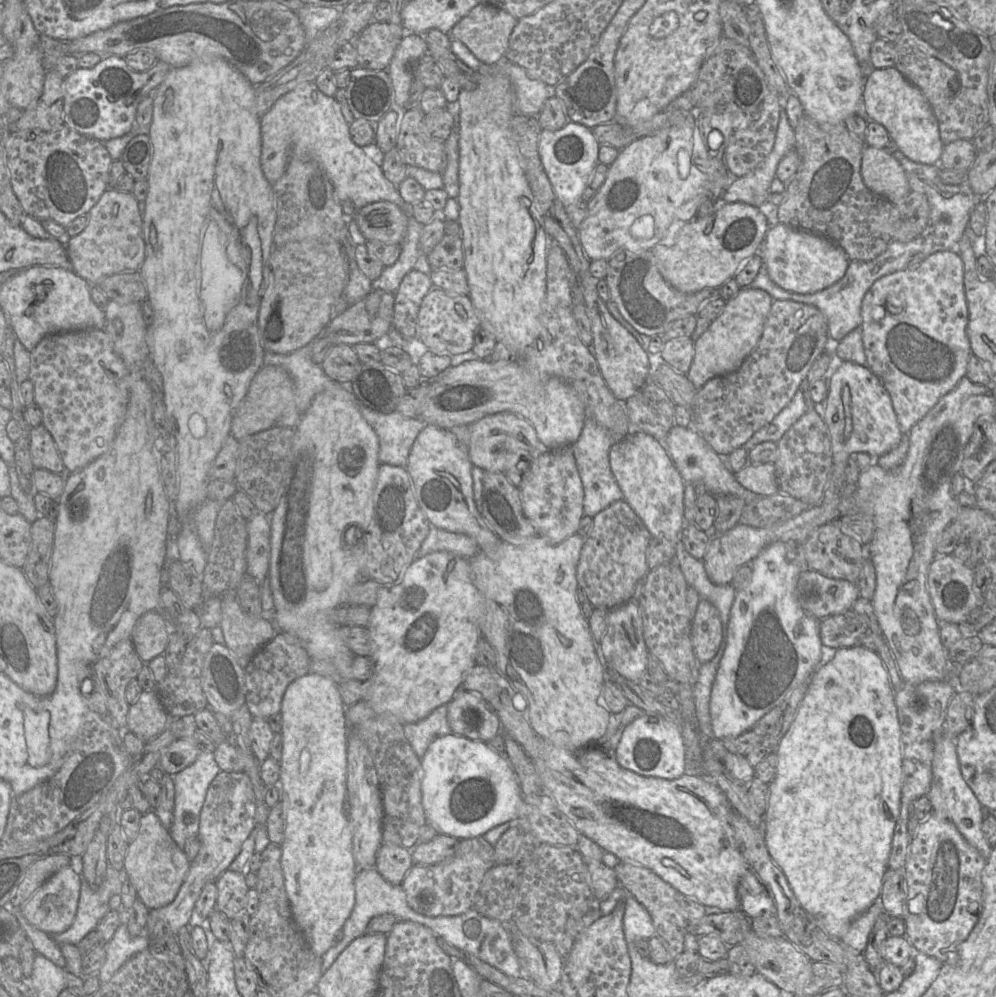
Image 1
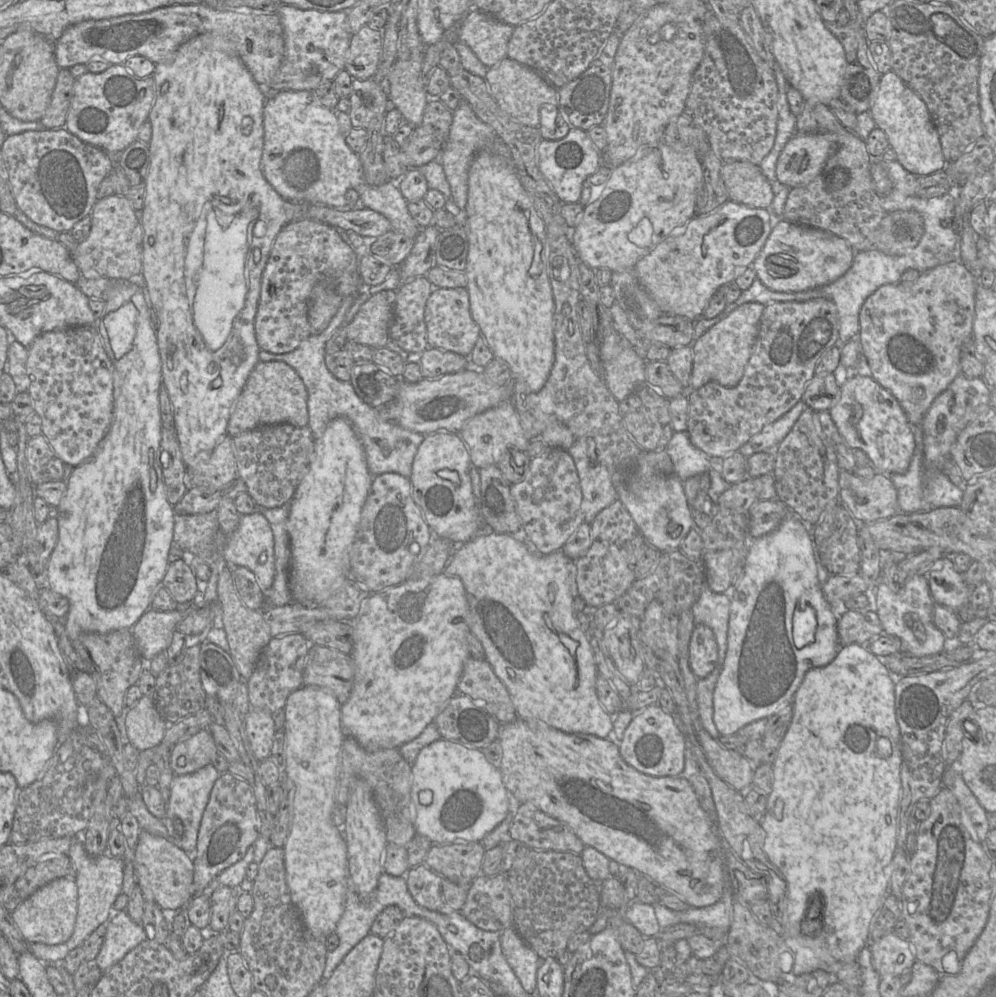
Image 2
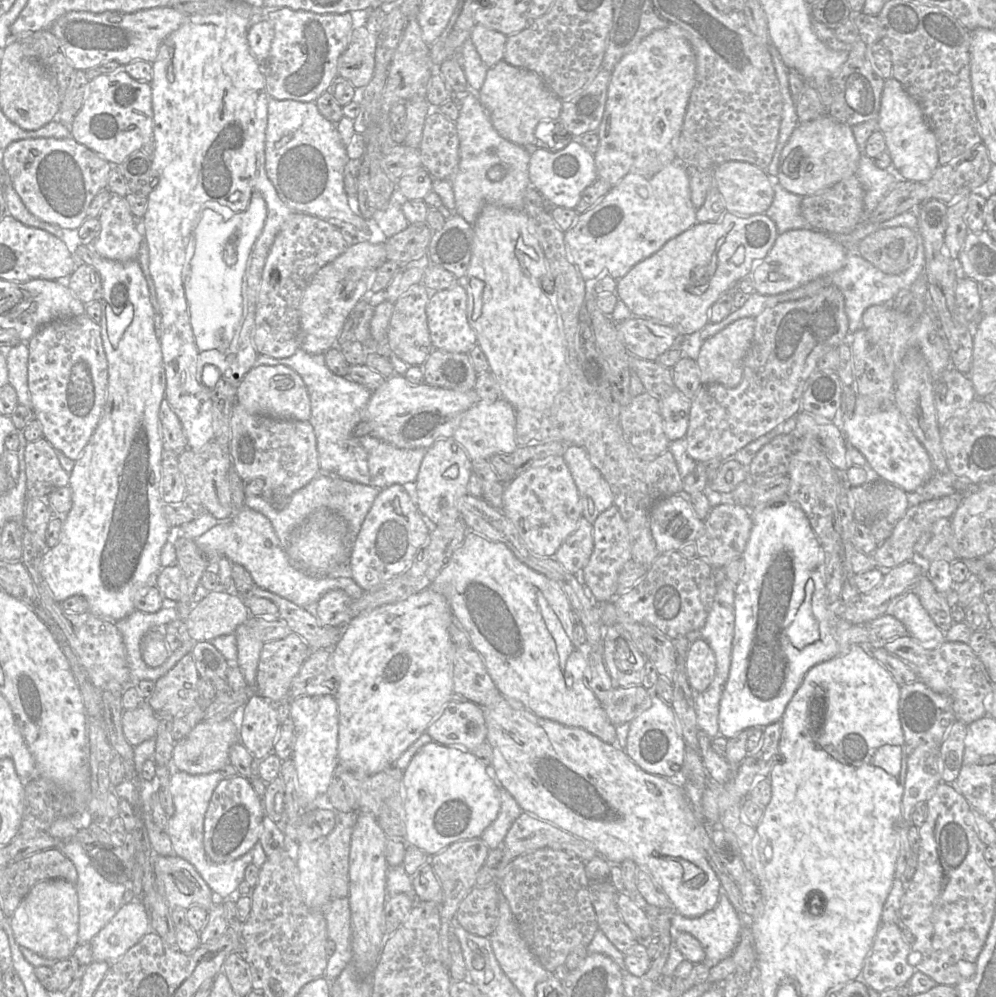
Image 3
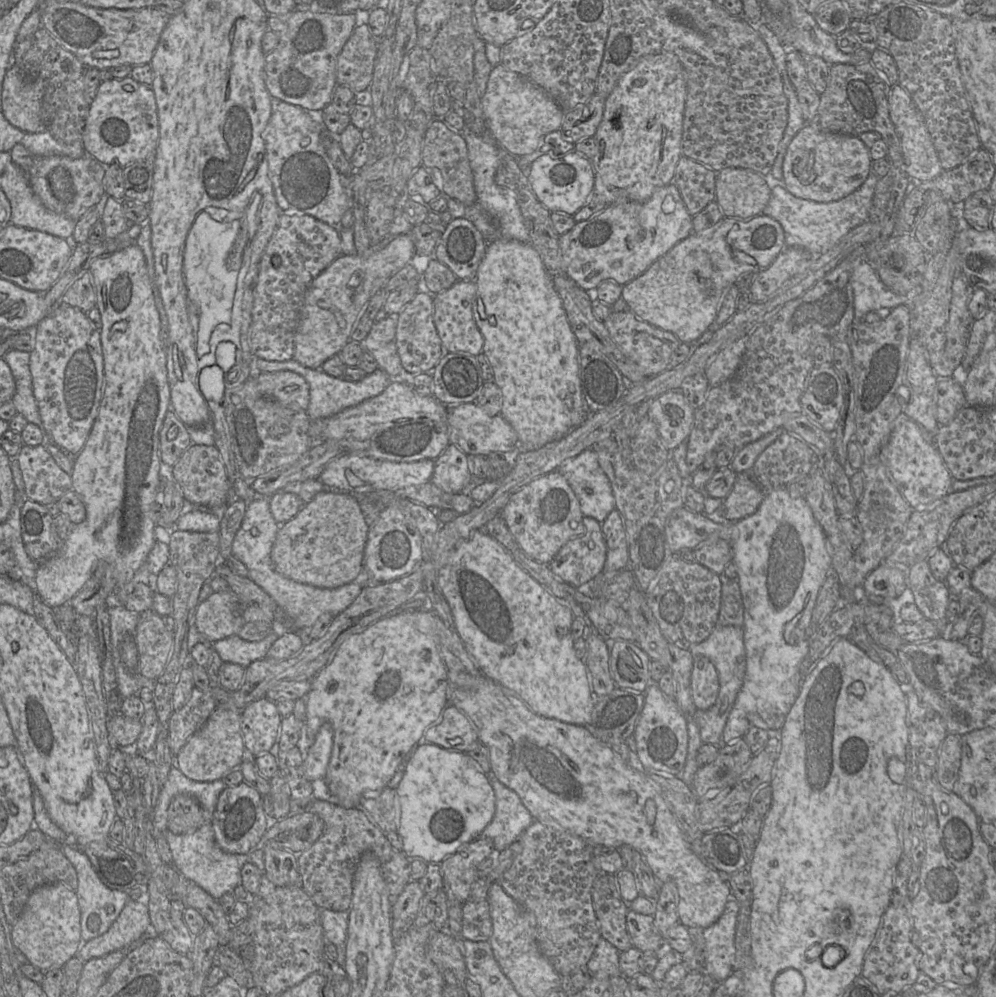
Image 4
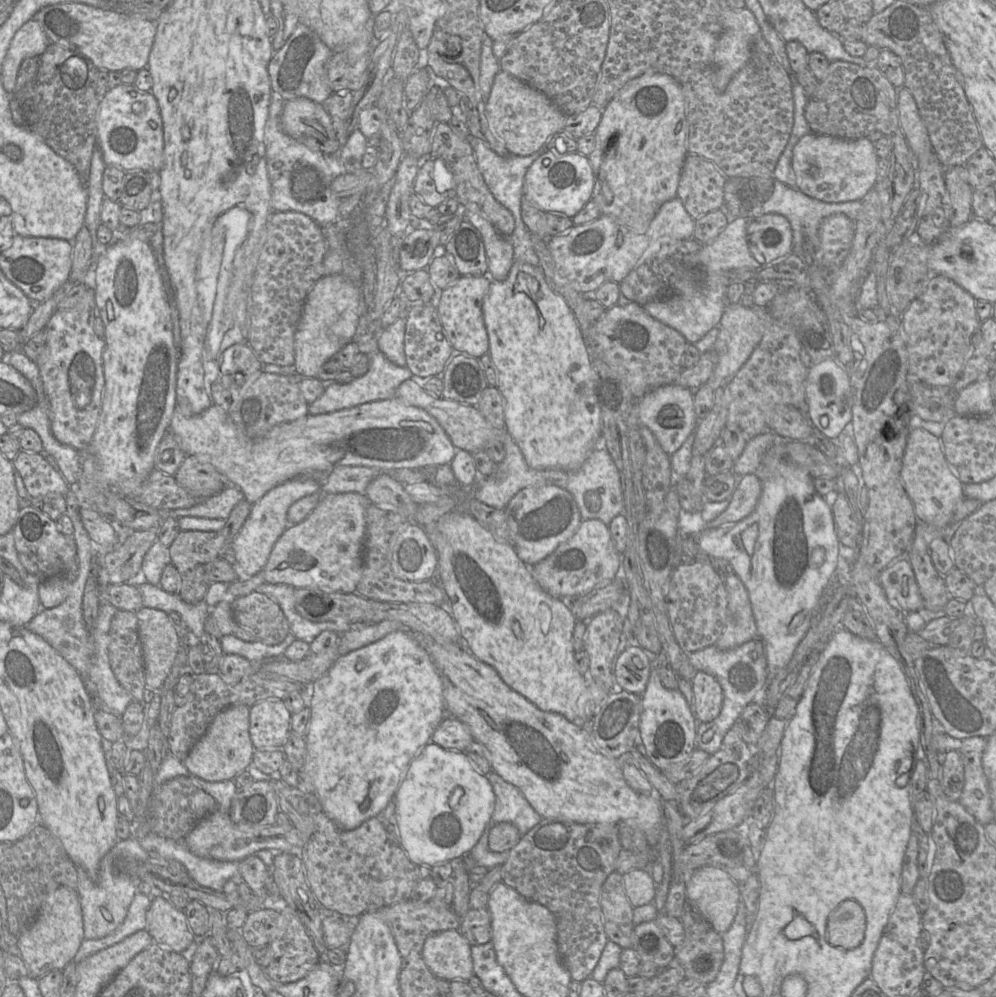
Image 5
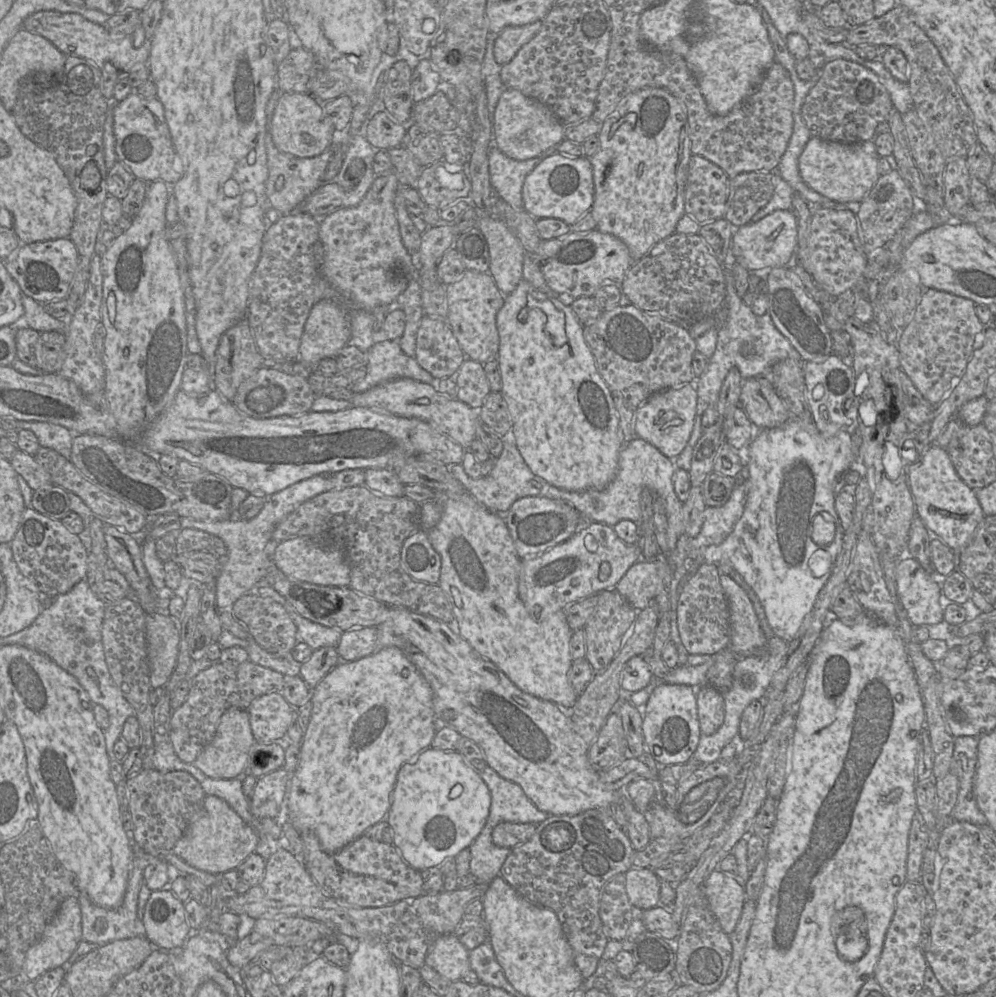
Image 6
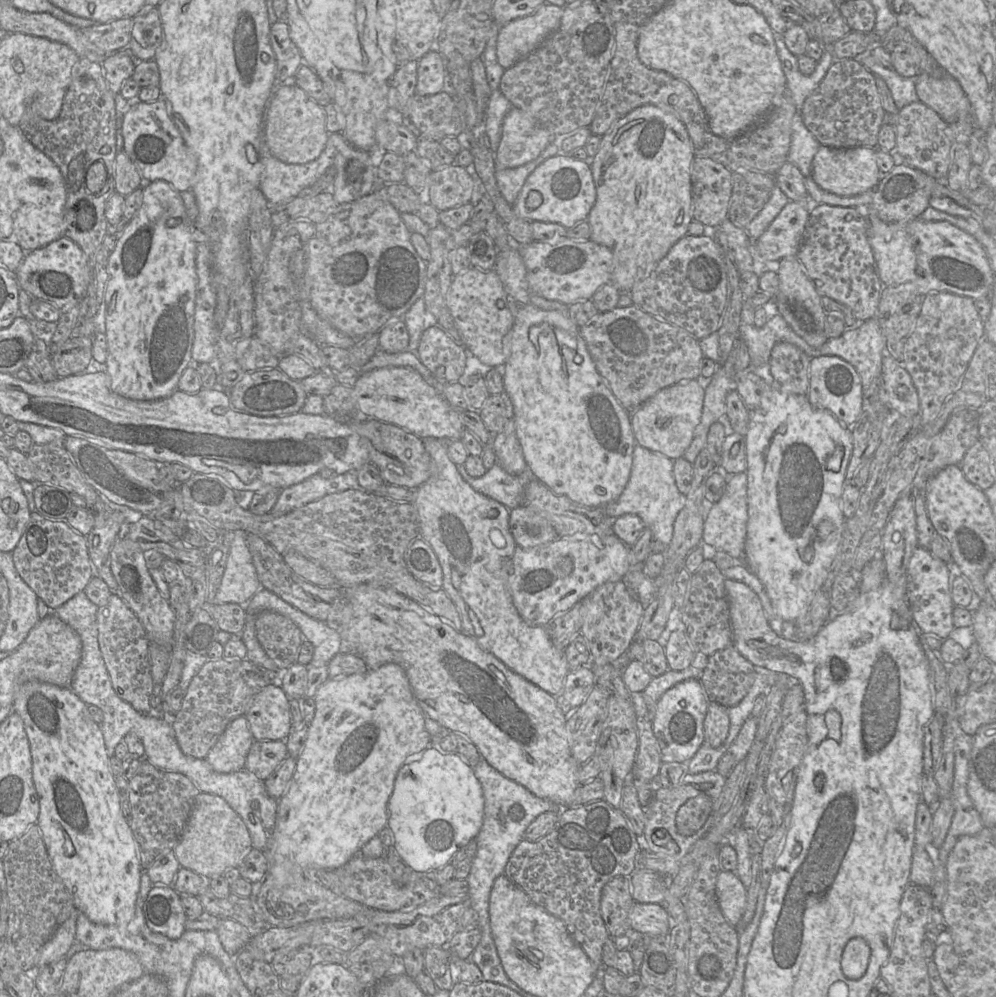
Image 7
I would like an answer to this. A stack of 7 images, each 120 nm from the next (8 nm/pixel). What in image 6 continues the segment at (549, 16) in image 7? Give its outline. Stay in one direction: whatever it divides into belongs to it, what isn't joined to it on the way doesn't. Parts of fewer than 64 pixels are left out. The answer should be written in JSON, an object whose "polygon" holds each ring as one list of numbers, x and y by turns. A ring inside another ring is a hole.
{"polygon":[[542,20,520,26,507,26,496,37,494,57,498,64,510,62,520,48,540,30]]}

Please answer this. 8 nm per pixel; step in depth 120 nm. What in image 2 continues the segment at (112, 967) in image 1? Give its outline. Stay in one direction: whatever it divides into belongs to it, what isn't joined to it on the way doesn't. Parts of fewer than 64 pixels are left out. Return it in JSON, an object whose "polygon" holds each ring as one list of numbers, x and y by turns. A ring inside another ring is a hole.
{"polygon":[[126,909,114,912,107,922,105,939,95,958,95,965,102,973,109,970,144,940,143,926,132,921]]}

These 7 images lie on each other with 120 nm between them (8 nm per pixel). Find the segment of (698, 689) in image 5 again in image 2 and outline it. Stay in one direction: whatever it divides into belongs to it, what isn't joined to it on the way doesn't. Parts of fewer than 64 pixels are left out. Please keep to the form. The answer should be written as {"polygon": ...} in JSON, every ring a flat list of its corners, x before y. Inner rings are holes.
{"polygon":[[703,624,694,627,689,645,689,664,699,680,706,678,718,664,718,645,715,635]]}

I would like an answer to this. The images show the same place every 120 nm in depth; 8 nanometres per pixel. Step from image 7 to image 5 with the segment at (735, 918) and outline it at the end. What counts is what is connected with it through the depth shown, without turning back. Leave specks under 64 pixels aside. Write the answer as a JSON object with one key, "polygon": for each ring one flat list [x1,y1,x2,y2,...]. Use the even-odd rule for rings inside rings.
{"polygon":[[703,866,686,881,686,906,690,906,707,920,720,935,728,931,737,913,741,887,720,866]]}

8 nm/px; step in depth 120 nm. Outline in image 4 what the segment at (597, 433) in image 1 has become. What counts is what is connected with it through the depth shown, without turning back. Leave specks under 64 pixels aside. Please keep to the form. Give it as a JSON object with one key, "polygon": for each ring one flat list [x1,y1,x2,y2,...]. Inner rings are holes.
{"polygon":[[592,448,565,459,557,471,567,480,584,516,602,523,615,509,611,484]]}

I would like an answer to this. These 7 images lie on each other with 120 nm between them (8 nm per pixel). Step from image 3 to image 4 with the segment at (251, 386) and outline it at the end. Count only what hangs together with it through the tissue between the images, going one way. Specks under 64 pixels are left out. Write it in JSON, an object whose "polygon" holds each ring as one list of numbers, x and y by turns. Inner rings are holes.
{"polygon":[[264,372,256,376,261,394,274,399,282,406,294,411,306,411,310,402,307,381,299,374,285,372]]}

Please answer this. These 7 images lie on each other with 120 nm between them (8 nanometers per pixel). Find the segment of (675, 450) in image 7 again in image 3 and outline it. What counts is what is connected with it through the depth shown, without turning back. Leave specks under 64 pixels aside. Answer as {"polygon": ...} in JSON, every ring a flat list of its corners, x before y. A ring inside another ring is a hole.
{"polygon":[[679,390,660,398,660,411,663,418,663,428,670,442,686,437,689,424,691,400]]}

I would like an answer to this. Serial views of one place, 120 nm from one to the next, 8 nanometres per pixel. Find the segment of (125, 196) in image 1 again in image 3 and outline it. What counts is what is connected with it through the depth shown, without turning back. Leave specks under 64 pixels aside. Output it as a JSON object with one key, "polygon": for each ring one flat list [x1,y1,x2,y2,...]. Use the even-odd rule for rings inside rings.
{"polygon":[[111,194,98,219,101,231,91,244,93,250,113,261,137,259,144,238,144,222,132,214,125,197]]}

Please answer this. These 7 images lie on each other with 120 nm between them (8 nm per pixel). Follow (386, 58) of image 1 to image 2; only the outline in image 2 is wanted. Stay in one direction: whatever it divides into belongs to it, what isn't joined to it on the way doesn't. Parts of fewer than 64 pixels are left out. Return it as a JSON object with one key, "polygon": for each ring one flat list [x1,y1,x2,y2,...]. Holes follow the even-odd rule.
{"polygon":[[362,26,351,36,344,69,353,79,366,80,375,74,382,53,383,32,370,26]]}

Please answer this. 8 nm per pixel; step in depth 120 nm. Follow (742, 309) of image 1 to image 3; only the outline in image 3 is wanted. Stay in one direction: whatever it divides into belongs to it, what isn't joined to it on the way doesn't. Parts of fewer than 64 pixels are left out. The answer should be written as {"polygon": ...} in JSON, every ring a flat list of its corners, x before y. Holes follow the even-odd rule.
{"polygon":[[741,318,703,341,696,360,700,369,701,385,719,383,735,388,740,384,743,377,743,360,752,343,754,327,755,318]]}

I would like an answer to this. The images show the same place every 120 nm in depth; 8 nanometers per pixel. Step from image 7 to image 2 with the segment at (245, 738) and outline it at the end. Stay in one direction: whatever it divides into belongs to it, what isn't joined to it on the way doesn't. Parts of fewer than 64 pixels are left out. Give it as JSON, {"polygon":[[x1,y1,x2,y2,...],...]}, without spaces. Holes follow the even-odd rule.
{"polygon":[[203,729,172,747,170,766,175,775,190,774,212,764,217,754,211,733,208,729]]}

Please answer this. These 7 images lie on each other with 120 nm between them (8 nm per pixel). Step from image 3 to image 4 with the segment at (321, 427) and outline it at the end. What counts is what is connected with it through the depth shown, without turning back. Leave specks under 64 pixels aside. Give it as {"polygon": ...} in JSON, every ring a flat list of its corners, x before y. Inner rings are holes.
{"polygon":[[258,359,255,361,255,371,289,371,301,375,309,384,310,402,306,411,311,420,328,418,345,410,346,408,353,407,369,398,375,397,383,392,383,390,393,380,393,378,390,378,383,370,377,368,373,373,367,374,362,380,350,382,342,379,342,377,334,378,329,376,321,369,310,369,302,366,294,359,284,362],[345,454,331,460,319,480,331,491,367,494,378,490,401,493,407,487,418,486,430,481,434,471,434,460,416,462,392,462,374,459,360,454]]}

